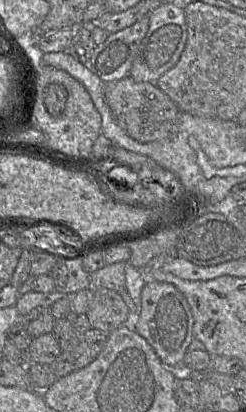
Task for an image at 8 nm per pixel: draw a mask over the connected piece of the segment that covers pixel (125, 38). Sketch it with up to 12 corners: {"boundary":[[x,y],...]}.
{"boundary":[[149,16],[110,33],[85,64],[103,82],[129,75]]}

